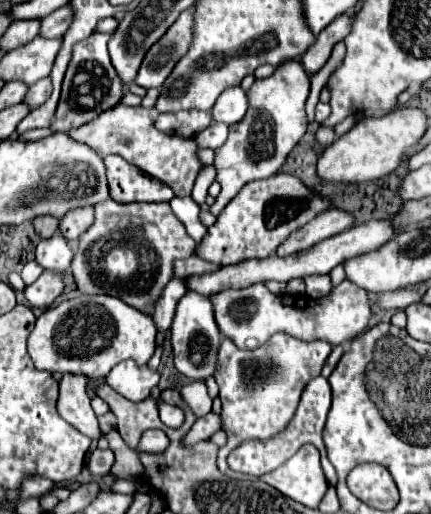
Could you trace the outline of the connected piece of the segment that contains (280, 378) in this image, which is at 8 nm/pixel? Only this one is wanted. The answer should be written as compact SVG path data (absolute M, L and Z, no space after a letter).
M282 332L274 334L256 350L240 350L232 340L222 340L218 350L218 366L214 372L214 378L220 386L224 432L228 434L228 442L218 454L218 468L222 474L236 480L250 478L230 470L226 462L228 454L246 440L270 440L286 430L296 414L302 386L320 374L330 350L332 346L326 342L304 342Z

